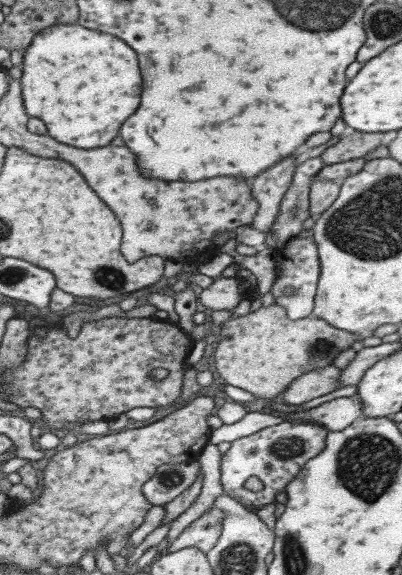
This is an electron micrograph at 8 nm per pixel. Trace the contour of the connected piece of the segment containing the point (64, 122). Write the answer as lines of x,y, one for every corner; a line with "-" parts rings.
76,22
72,24
55,24
48,28
42,29
36,33
30,44
27,46
22,56
22,70
19,83
21,84
21,97
24,110
29,117
38,118
44,122
44,126
50,130
48,132
48,138
52,136
56,142
62,144
68,144
68,146
74,146
74,148
100,148
110,143
110,140
118,134
118,128
120,124
134,114
138,102
140,102
140,72
138,72
138,66
136,66
136,54
122,42
122,40
116,40
114,36
108,36
108,34
100,34
100,32
92,32
92,30
86,30

